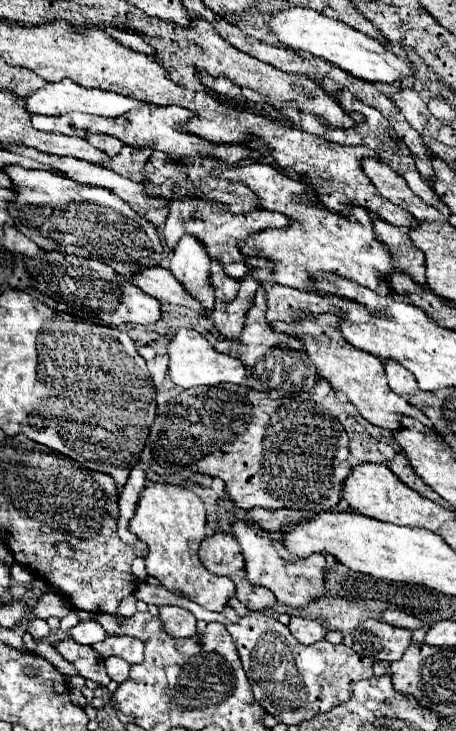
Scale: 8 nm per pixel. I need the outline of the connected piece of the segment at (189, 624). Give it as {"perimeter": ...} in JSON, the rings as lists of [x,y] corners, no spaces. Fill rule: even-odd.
{"perimeter":[[[162,606],[160,608],[162,628],[172,638],[190,638],[196,632],[196,618],[178,606]]]}

